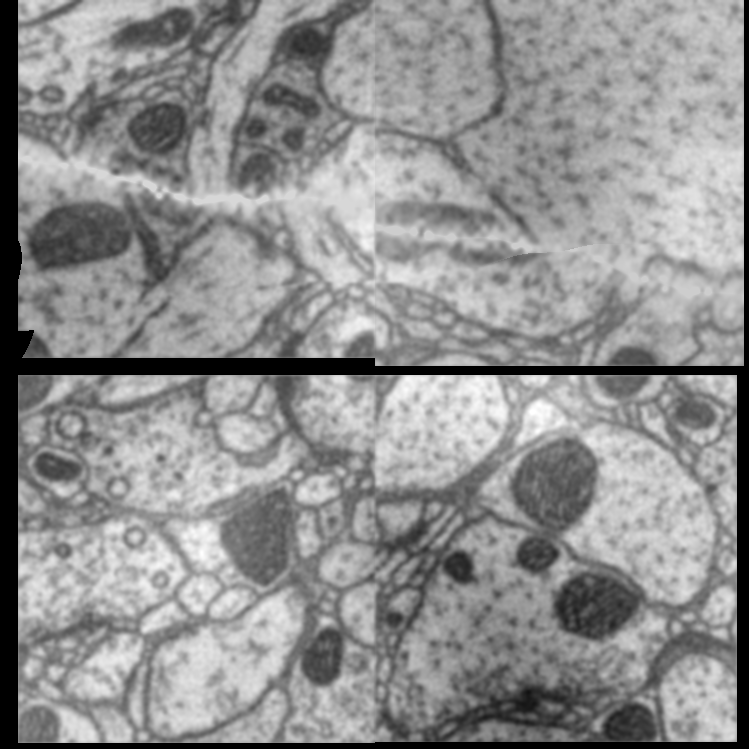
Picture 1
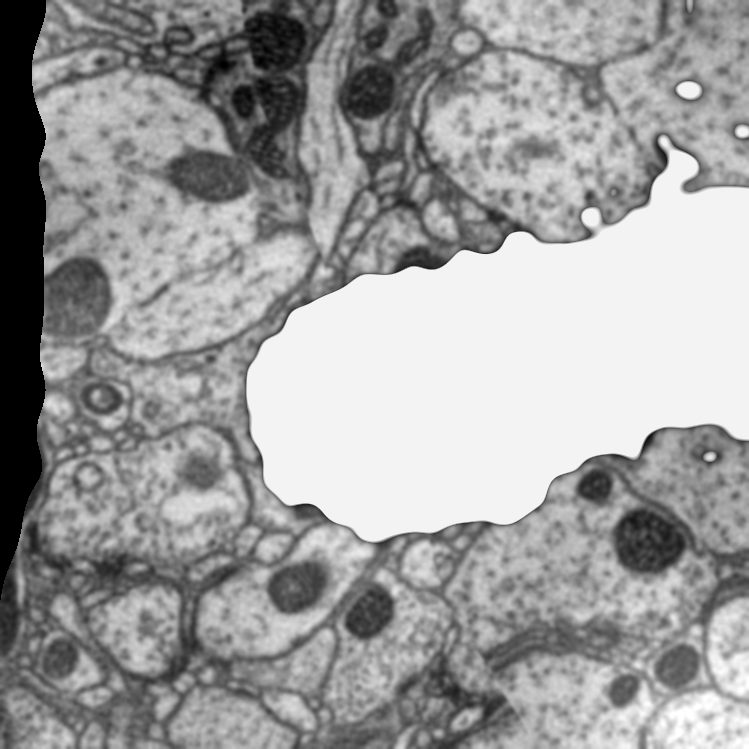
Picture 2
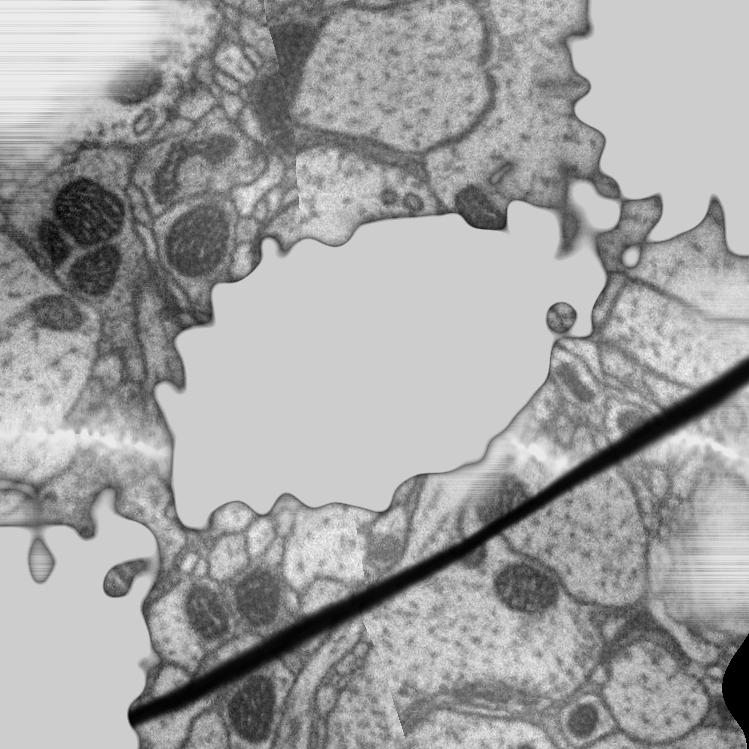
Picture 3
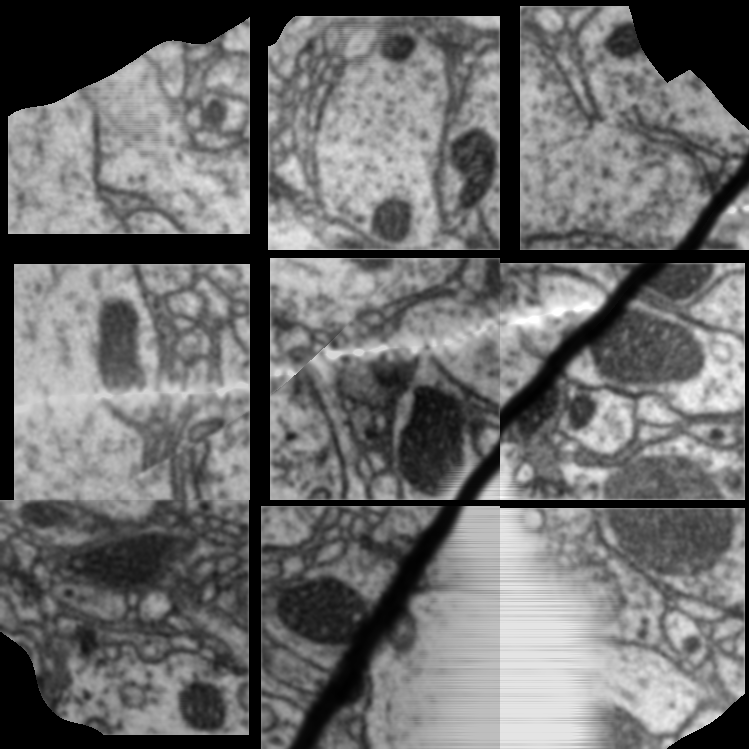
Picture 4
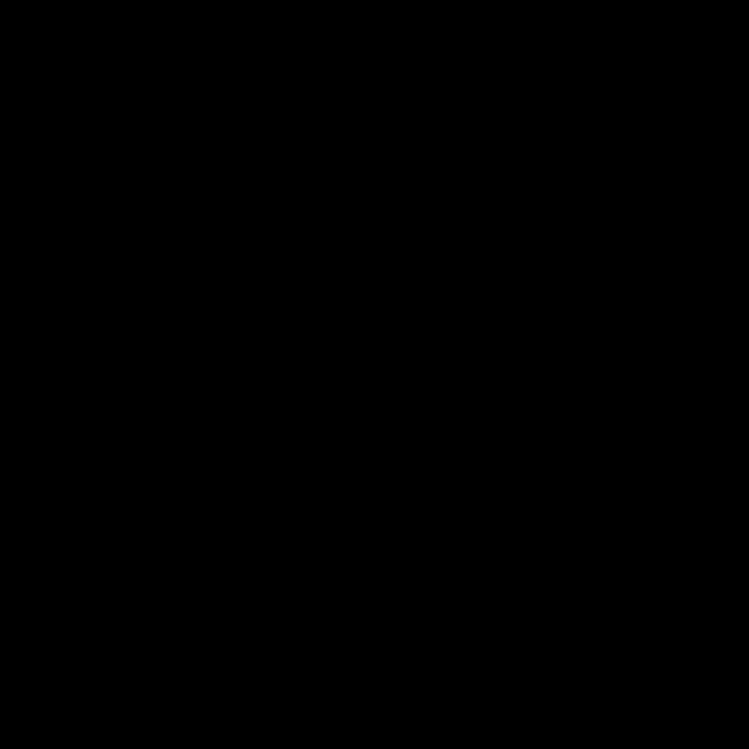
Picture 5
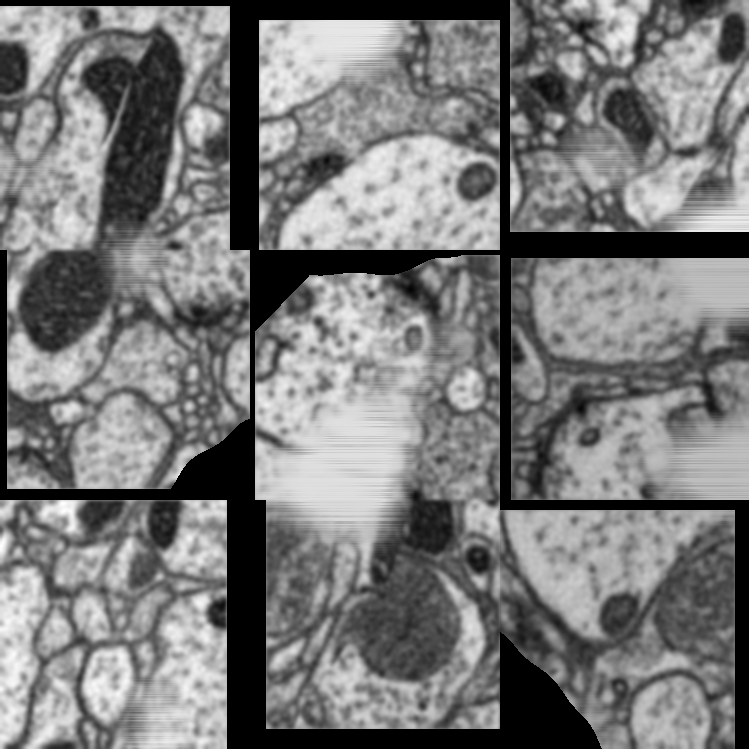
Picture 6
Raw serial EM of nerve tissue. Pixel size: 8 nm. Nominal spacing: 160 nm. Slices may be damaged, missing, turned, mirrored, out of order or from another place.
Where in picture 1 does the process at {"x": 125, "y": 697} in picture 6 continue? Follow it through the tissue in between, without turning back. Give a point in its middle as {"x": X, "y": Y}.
{"x": 372, "y": 613}

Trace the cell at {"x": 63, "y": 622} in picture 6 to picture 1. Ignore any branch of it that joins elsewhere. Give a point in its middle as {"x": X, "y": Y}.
{"x": 373, "y": 514}

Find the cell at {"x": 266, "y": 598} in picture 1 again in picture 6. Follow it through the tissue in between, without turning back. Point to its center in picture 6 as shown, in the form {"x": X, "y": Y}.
{"x": 60, "y": 295}

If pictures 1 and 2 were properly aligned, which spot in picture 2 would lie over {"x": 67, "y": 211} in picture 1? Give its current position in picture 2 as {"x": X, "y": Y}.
{"x": 162, "y": 152}

